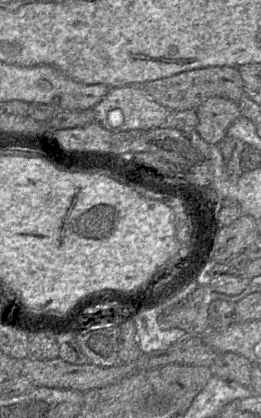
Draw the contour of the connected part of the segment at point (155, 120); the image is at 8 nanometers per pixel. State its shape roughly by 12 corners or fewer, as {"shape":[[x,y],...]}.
{"shape":[[139,86],[110,88],[93,109],[110,132],[164,127],[171,112]]}

